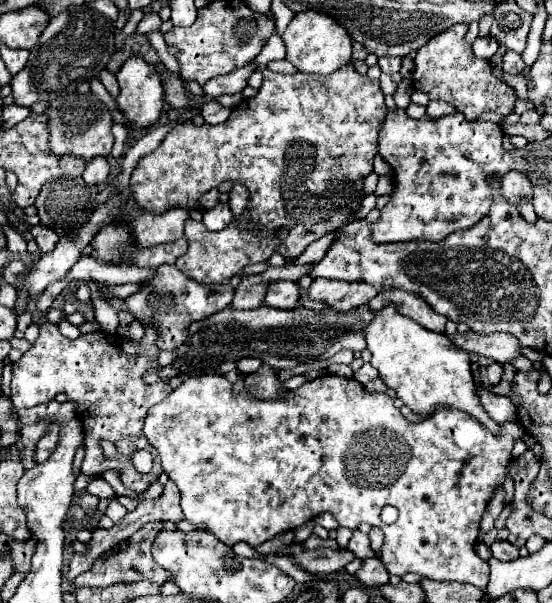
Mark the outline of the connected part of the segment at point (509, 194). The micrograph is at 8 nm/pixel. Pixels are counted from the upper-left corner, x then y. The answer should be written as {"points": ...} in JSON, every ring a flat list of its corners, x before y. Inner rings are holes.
{"points":[[508,172,502,178,502,186,500,186,502,196,512,204,512,206,520,206,522,200,532,200,532,184,530,180,520,174,520,172]]}

